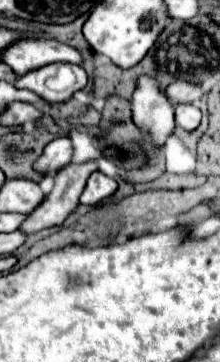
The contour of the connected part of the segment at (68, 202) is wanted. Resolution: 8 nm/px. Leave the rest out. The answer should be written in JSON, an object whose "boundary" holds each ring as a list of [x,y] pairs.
{"boundary":[[[82,162],[82,164],[66,164],[54,176],[54,188],[46,196],[44,204],[36,208],[36,212],[28,214],[20,230],[26,234],[34,234],[38,230],[62,224],[68,214],[78,206],[78,198],[86,186],[86,180],[92,172],[98,170],[96,162]]]}

